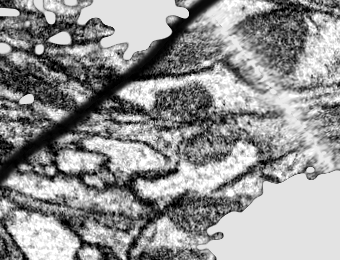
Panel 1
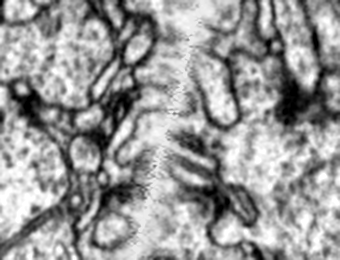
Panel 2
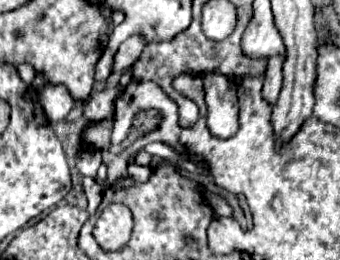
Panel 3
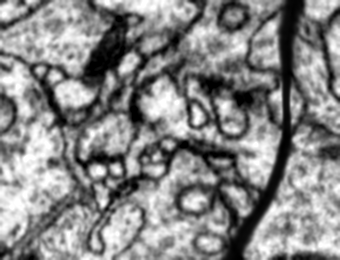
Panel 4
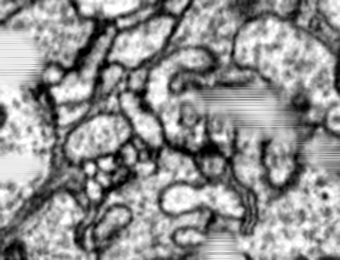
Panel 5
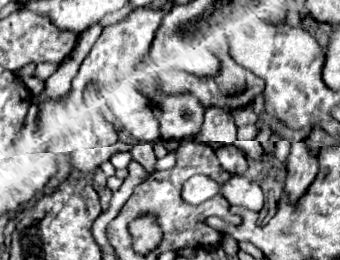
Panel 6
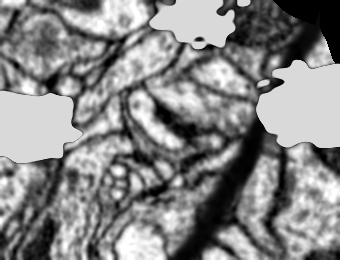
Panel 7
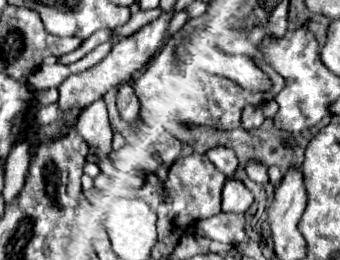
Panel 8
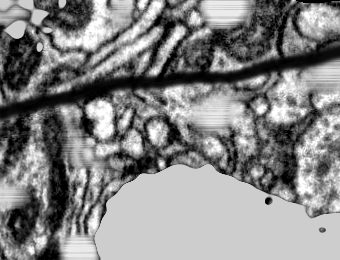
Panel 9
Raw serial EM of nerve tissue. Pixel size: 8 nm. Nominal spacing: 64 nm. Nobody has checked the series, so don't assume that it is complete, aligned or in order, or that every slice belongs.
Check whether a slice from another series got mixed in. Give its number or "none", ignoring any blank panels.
1

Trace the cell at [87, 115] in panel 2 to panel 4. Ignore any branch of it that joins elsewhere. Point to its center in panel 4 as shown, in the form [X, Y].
[122, 102]

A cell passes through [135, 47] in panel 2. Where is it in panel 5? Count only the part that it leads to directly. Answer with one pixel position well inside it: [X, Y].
[112, 74]

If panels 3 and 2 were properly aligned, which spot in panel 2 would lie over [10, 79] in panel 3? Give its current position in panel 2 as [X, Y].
[11, 90]

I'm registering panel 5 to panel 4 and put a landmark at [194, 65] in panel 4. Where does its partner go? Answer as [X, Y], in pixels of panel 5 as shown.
[183, 64]

